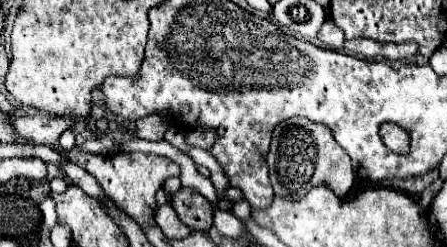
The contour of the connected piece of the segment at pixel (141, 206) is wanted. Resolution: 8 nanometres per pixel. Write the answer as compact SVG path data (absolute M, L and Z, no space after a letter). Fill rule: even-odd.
M54 146L54 150L62 156L66 156L70 162L78 164L80 168L84 168L86 172L90 172L96 182L100 184L100 188L108 194L110 200L118 202L118 206L142 228L144 226L152 226L154 224L154 214L156 214L156 190L162 188L162 184L166 182L166 178L170 176L180 176L180 168L178 164L174 164L172 160L164 158L164 156L156 156L156 154L142 154L142 152L116 152L116 154L88 154L82 152L78 146L64 152L58 146Z

